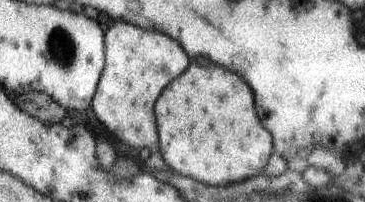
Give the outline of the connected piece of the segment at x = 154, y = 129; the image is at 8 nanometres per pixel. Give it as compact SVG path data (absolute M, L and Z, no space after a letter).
M123 20L113 21L107 29L107 55L108 66L105 68L100 90L94 99L94 113L111 132L130 146L140 150L143 147L150 147L152 151L157 149L155 145L160 143L157 103L165 89L193 65L193 59L179 41L165 35L165 32L148 30Z

